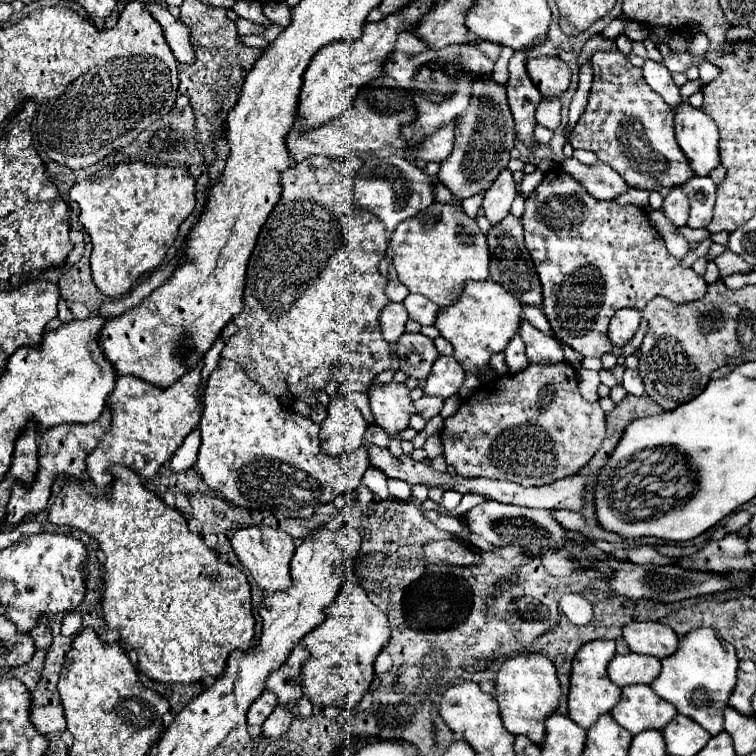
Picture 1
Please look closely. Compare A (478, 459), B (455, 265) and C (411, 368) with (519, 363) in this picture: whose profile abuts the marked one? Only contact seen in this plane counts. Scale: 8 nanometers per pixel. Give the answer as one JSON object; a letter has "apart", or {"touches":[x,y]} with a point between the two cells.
{"A":{"touches":[519,371]},"B":"apart","C":"apart"}

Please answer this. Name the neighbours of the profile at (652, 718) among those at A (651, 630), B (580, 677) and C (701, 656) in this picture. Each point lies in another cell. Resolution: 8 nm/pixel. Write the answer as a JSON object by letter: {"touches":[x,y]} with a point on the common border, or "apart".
{"A":"apart","B":{"touches":[616,701]},"C":{"touches":[663,698]}}

